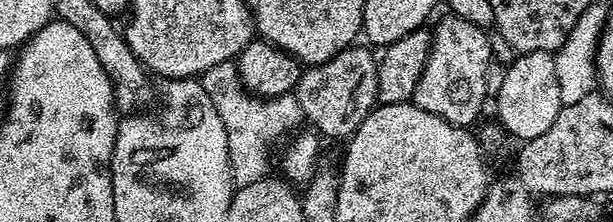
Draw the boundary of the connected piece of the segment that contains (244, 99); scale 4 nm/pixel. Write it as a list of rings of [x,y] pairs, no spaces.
[[[232,61],[206,70],[202,75],[202,84],[218,115],[222,115],[222,123],[226,127],[233,182],[237,186],[249,185],[269,176],[268,156],[272,153],[272,144],[279,137],[287,138],[297,128],[295,125],[301,124],[302,114],[298,99],[292,93],[281,97],[257,97],[249,93],[240,82],[240,76]]]

